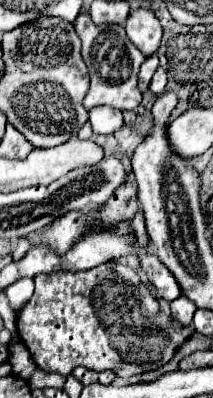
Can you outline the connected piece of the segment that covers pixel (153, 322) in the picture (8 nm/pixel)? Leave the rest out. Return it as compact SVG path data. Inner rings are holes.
M108 262L86 272L38 274L34 282L34 296L16 314L16 324L18 334L32 360L46 372L68 376L76 366L84 366L94 372L112 370L116 376L144 374L168 364L176 350L196 332L192 326L182 326L180 322L162 314L162 310L158 310L158 300L152 296L150 288L132 268L124 264Z

